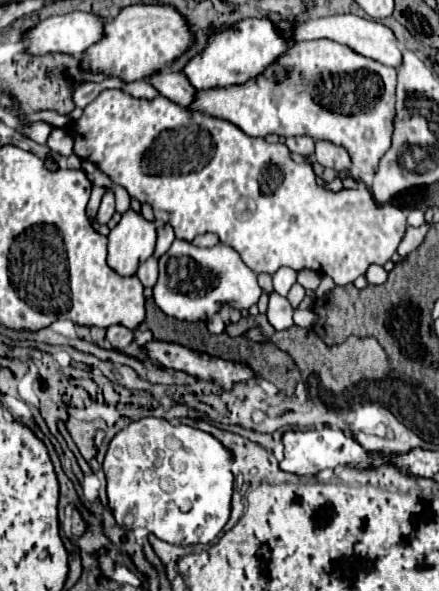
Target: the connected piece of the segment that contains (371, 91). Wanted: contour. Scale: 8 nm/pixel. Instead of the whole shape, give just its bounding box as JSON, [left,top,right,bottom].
[191,38,395,174]

